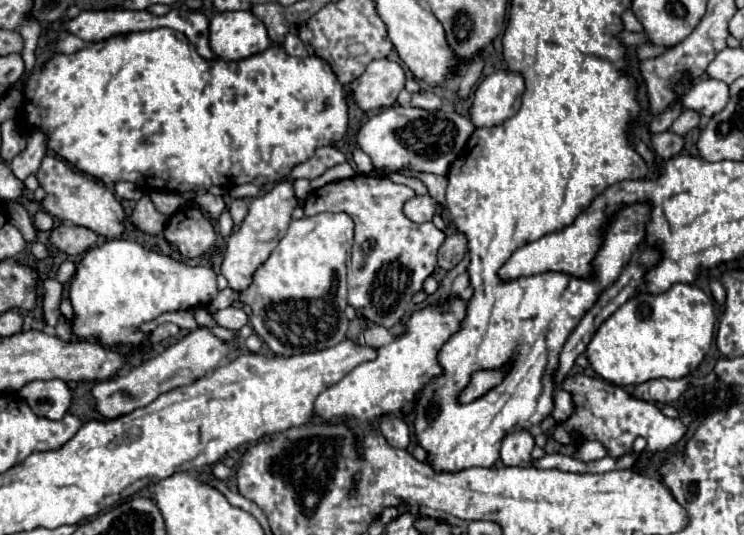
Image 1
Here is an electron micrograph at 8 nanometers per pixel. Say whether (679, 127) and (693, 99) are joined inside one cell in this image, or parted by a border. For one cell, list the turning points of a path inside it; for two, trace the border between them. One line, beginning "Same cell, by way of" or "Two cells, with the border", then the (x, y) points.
Two cells, with the border (683, 111), (693, 110), (694, 112), (701, 114), (701, 117), (703, 119)

